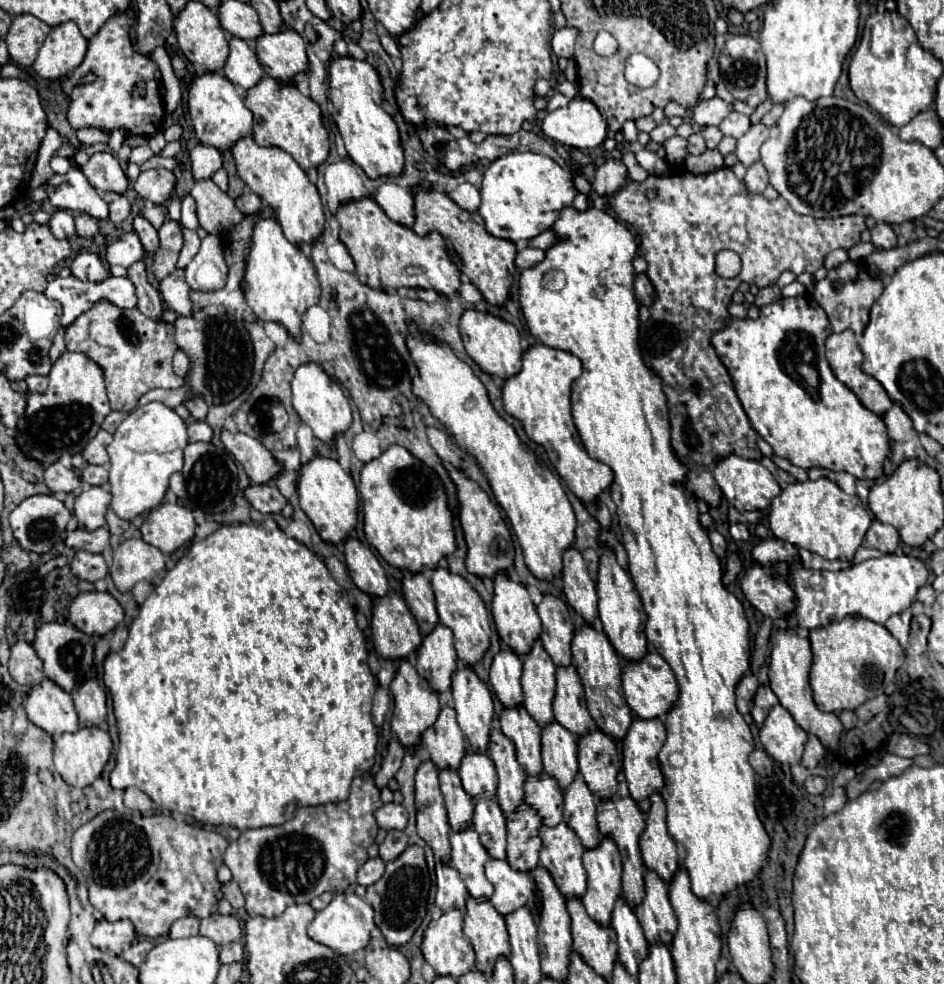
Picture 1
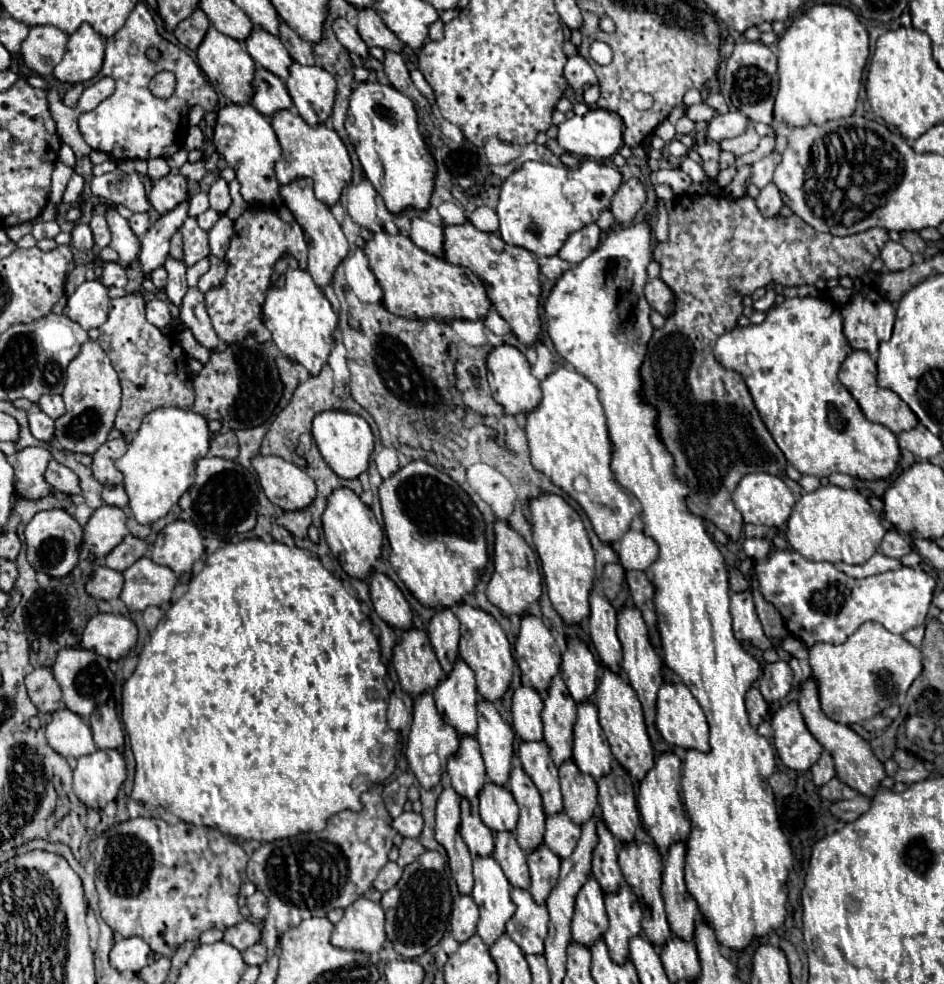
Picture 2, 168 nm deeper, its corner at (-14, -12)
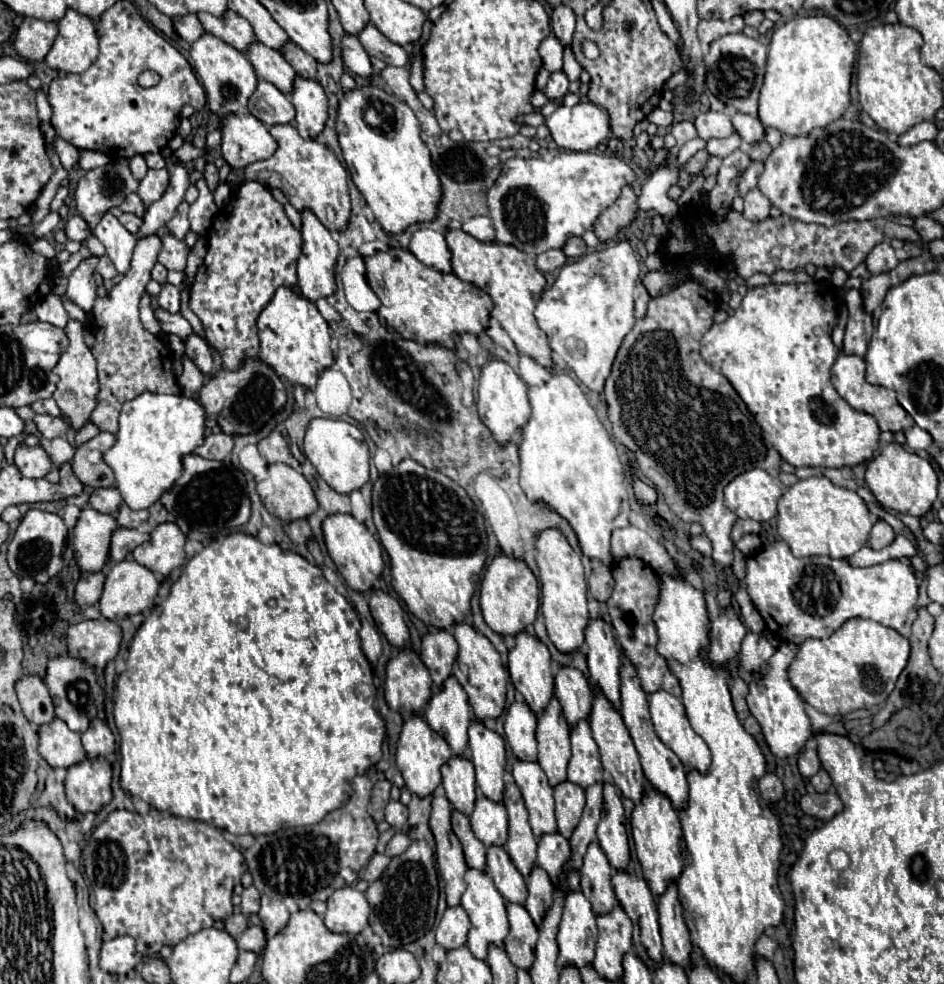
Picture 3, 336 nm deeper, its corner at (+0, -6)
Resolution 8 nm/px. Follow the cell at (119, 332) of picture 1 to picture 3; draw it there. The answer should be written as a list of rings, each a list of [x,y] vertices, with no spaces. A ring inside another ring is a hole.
[[[148,236],[138,240],[130,270],[124,278],[108,292],[104,298],[96,298],[92,316],[94,316],[94,346],[92,354],[98,362],[98,380],[100,394],[98,406],[94,408],[90,420],[106,432],[116,434],[118,428],[118,412],[126,400],[134,400],[146,390],[158,394],[180,394],[180,386],[176,382],[172,370],[172,356],[168,348],[148,330],[142,328],[140,322],[140,298],[144,294],[144,286],[150,280],[150,270],[156,264],[156,256],[160,250],[160,238]]]

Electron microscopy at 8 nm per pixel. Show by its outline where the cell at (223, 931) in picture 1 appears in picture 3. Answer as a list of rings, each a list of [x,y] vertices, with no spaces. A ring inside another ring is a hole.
[[[236,912],[236,914],[232,914],[230,918],[224,920],[224,930],[230,932],[230,936],[234,936],[234,938],[238,938],[246,928],[248,928],[248,920],[240,912]]]

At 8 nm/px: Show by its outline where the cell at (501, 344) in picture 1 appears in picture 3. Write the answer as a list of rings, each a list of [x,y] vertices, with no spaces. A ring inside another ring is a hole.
[[[490,360],[482,366],[478,382],[478,412],[482,422],[490,428],[492,436],[498,442],[510,442],[514,438],[514,432],[520,430],[530,418],[530,404],[524,380],[504,360]]]

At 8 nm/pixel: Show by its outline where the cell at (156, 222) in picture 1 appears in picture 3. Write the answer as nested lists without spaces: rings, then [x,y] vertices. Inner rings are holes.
[[[164,232],[160,240],[162,240],[162,248],[158,254],[158,262],[164,264],[168,270],[184,270],[188,256],[186,244],[182,240],[176,240],[170,232]]]

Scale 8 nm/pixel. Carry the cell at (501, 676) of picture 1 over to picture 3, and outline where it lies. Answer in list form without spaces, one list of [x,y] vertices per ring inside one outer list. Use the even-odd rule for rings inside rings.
[[[520,696],[506,710],[504,732],[508,744],[512,746],[512,752],[518,758],[536,760],[536,714]]]

